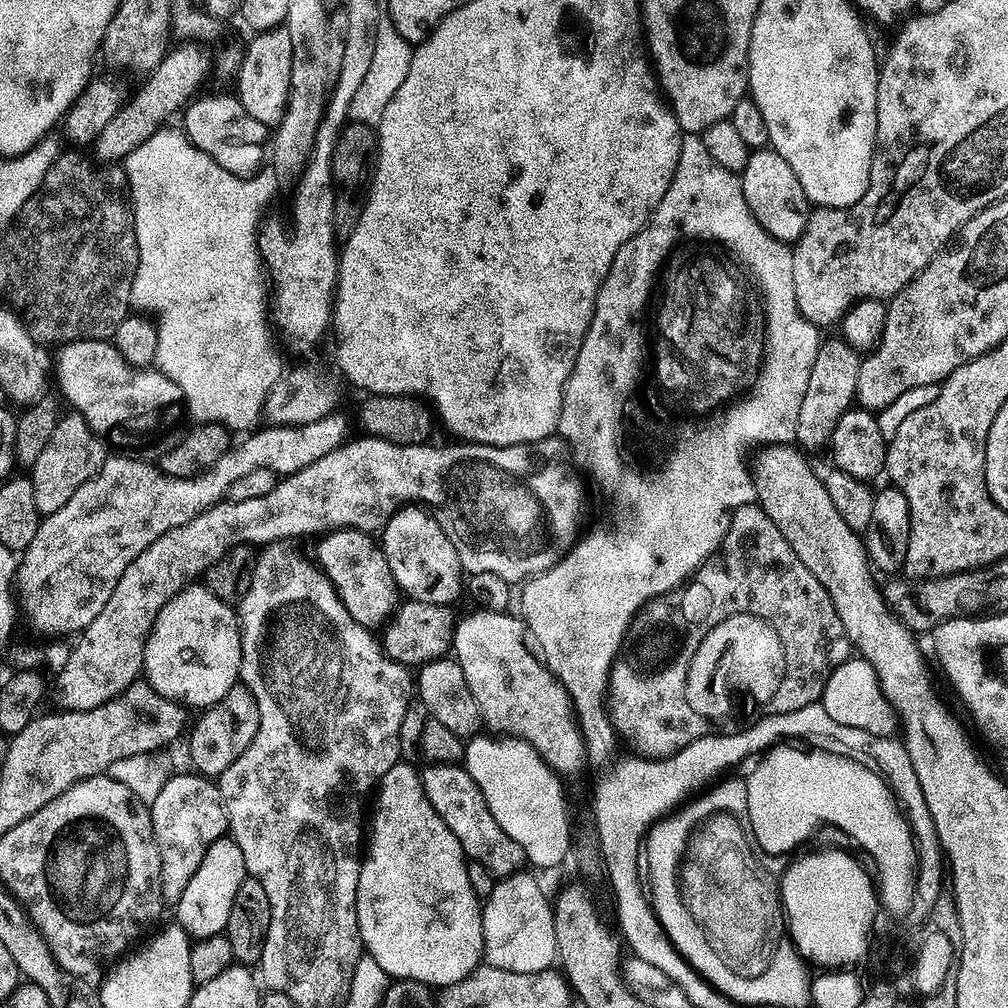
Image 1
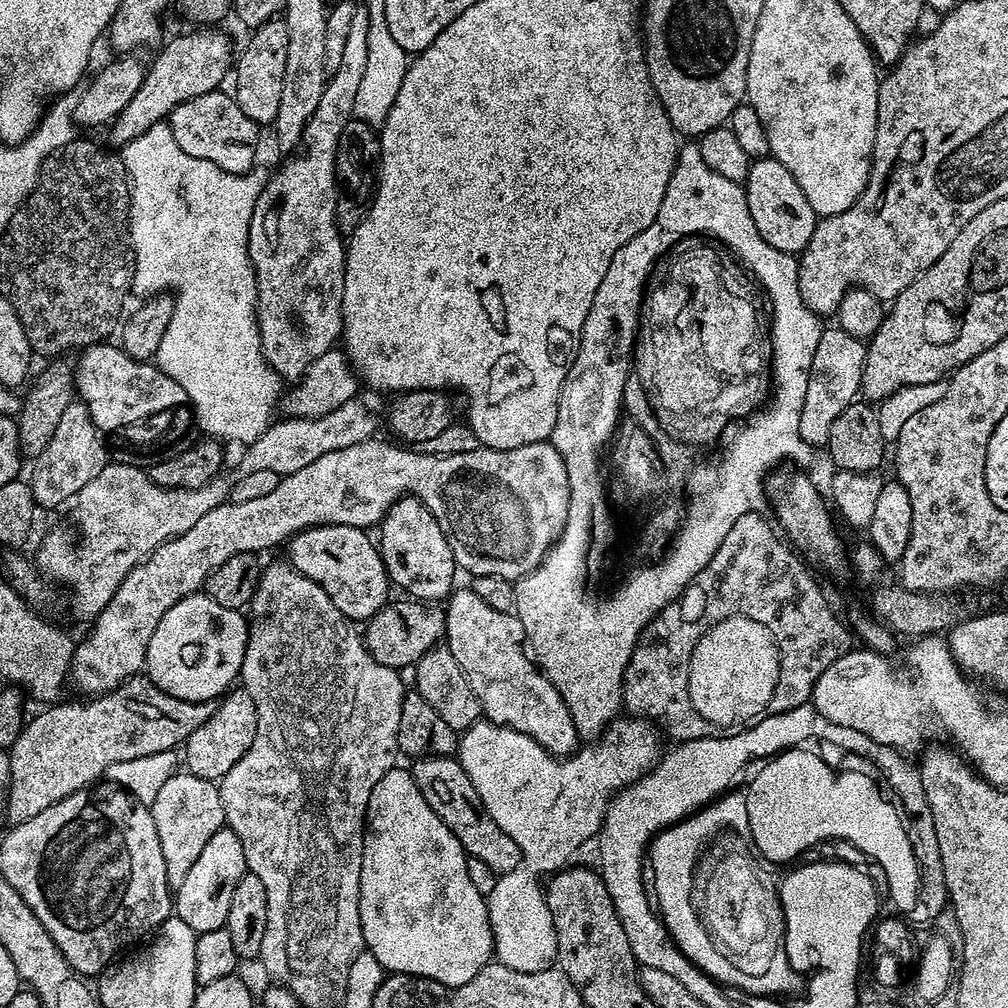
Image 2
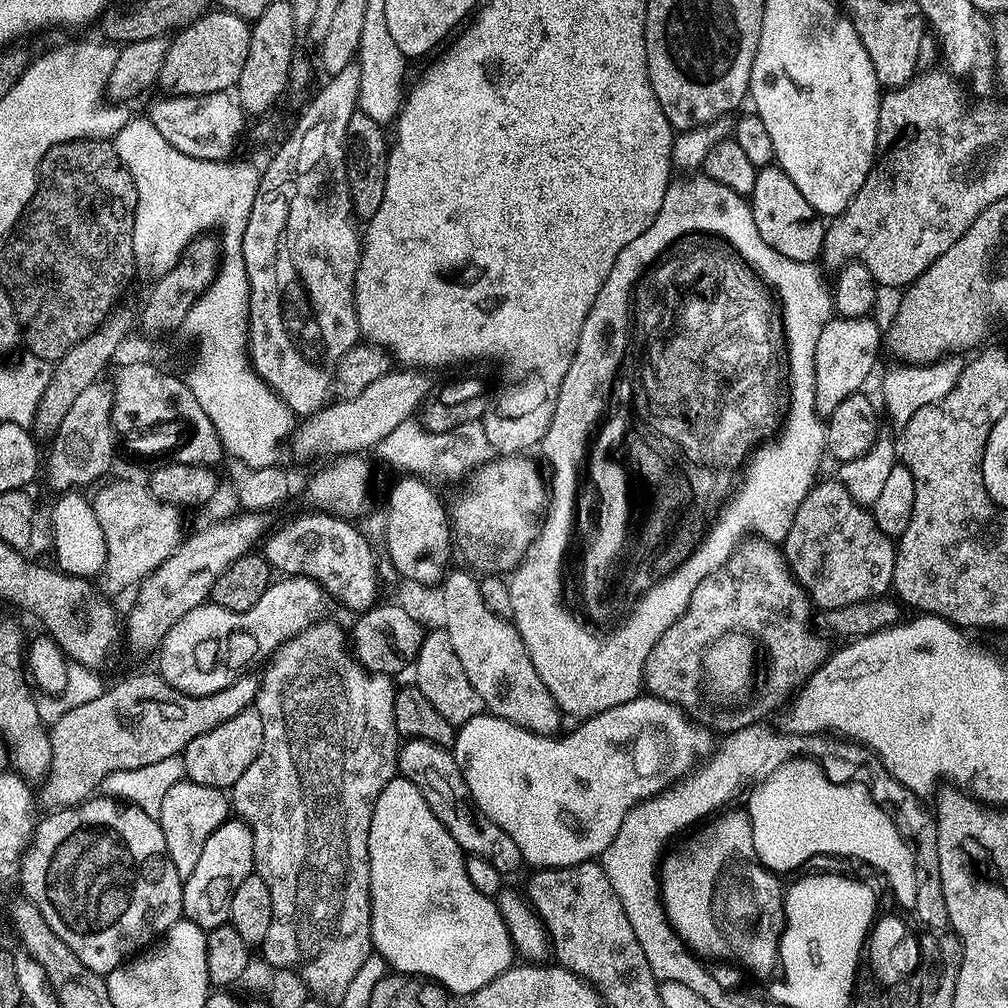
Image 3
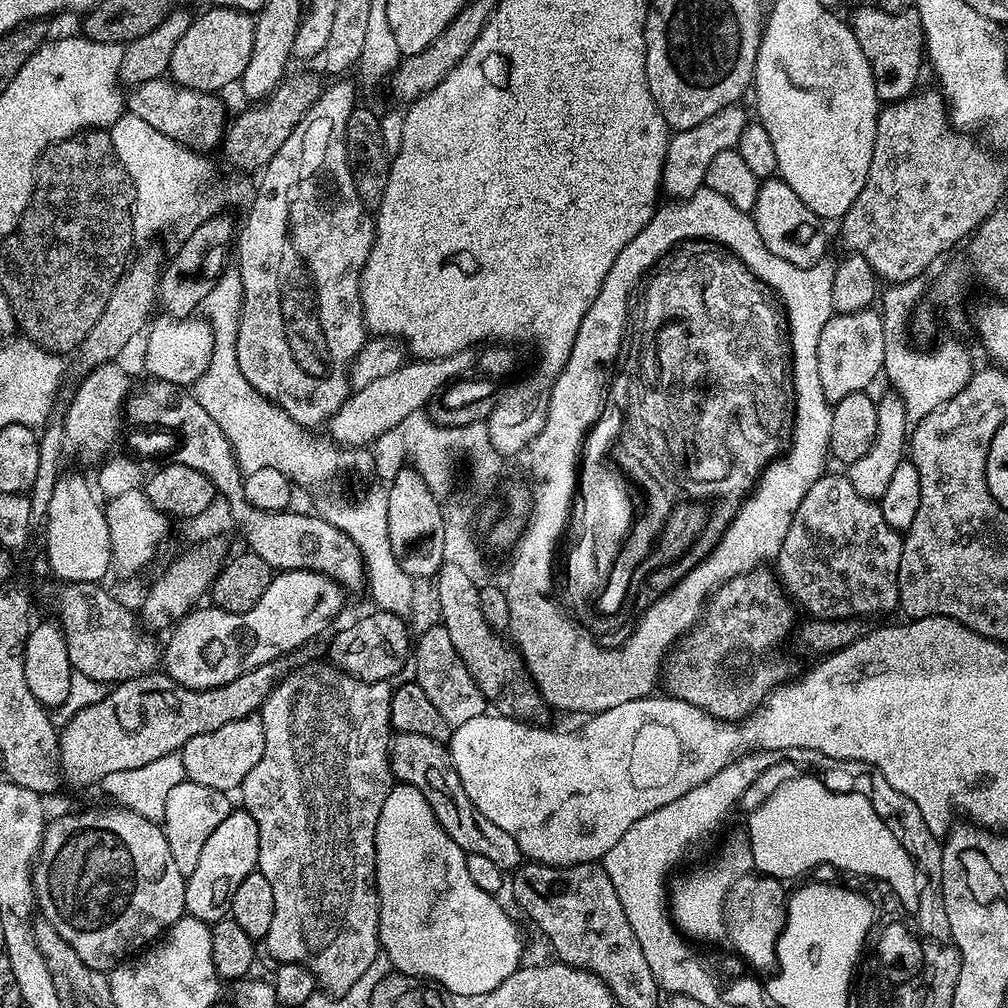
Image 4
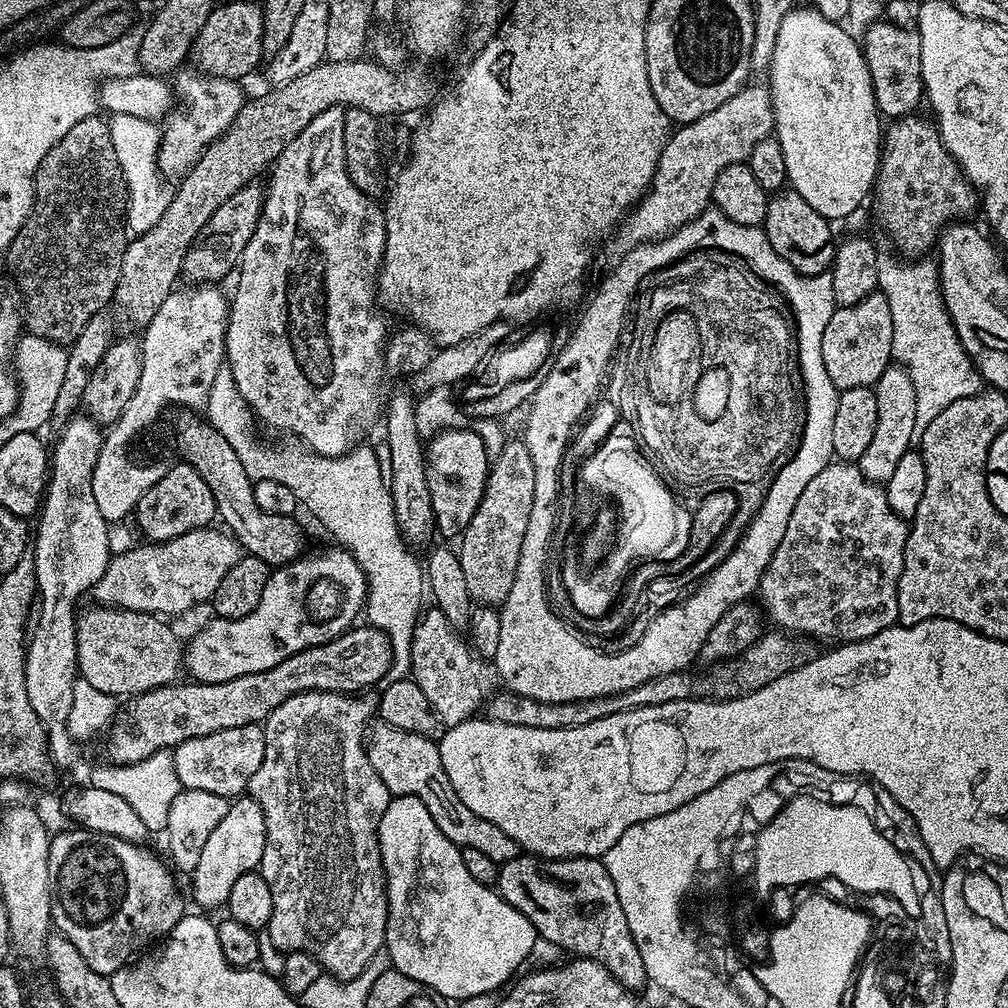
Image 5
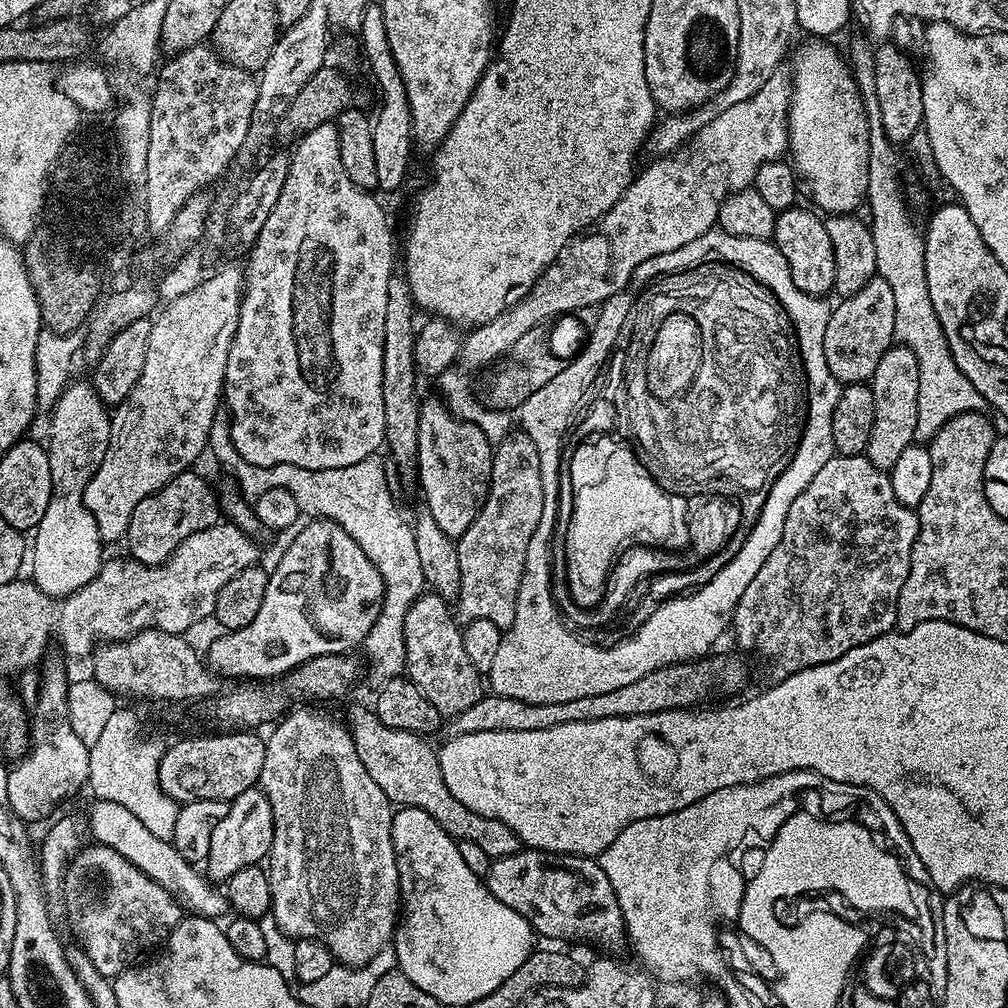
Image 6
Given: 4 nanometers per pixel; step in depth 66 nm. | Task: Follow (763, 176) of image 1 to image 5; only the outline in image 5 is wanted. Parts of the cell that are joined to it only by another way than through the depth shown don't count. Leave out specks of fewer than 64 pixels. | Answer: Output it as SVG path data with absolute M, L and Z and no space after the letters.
M781 190L775 193L768 201L766 218L762 225L766 238L770 238L770 246L796 272L804 276L817 276L828 272L832 267L832 260L836 257L837 241L832 240L833 225L830 221L818 214L806 199L793 190Z

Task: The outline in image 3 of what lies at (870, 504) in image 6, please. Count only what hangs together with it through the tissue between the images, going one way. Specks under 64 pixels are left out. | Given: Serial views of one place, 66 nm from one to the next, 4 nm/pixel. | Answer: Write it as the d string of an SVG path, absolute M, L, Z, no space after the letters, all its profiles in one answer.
M821 479L813 484L794 514L794 522L782 542L784 557L796 580L808 591L817 609L831 610L854 602L889 595L896 565L893 537L878 530L865 505L854 502L840 481Z

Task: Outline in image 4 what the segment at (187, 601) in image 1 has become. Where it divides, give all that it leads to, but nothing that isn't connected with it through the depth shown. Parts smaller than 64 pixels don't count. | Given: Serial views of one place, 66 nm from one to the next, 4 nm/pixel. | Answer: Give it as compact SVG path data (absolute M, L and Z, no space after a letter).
M279 572L272 577L258 606L242 614L230 614L215 606L197 607L171 629L172 637L162 648L162 668L187 688L213 688L234 682L251 668L276 662L283 652L320 636L340 612L346 592L322 573Z

